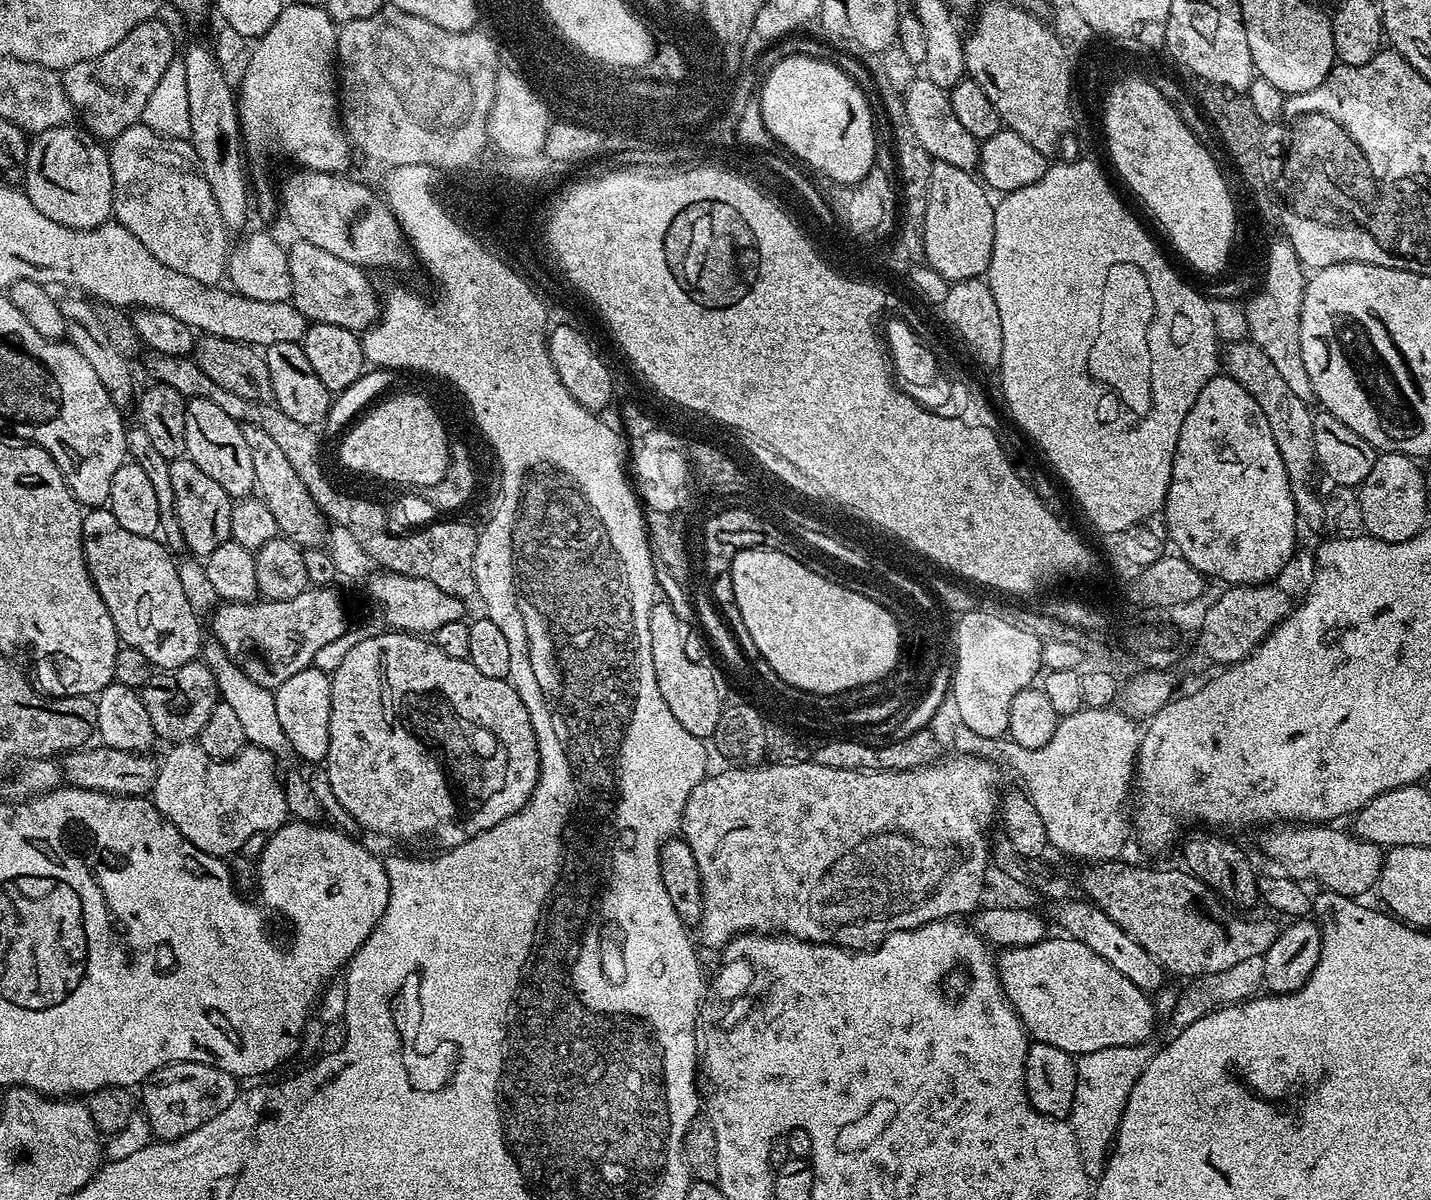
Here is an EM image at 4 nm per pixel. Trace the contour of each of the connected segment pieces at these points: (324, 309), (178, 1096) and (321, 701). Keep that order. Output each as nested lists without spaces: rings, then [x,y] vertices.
[[[297,239],[295,243],[288,248],[292,283],[290,303],[313,324],[342,326],[357,334],[371,328],[379,317],[382,300],[368,281],[369,273],[350,262],[342,262],[342,258],[334,258],[334,254],[319,246],[310,246],[310,242]]]
[[[182,1062],[168,1064],[152,1073],[143,1084],[139,1085],[138,1100],[144,1103],[143,1117],[148,1121],[151,1135],[157,1141],[177,1140],[210,1122],[214,1114],[222,1114],[230,1102],[234,1102],[238,1091],[237,1077],[226,1074],[209,1064]]]
[[[319,666],[303,668],[298,674],[286,678],[282,686],[274,689],[274,707],[278,712],[278,723],[285,731],[293,753],[312,764],[319,765],[330,750],[330,698],[332,678]]]

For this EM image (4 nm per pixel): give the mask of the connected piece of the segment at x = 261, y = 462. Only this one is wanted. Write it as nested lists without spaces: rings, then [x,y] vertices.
[[[245,423],[242,438],[246,438],[246,447],[250,449],[250,458],[254,462],[255,491],[266,502],[266,506],[270,506],[270,512],[278,521],[281,535],[303,549],[323,547],[329,538],[329,521],[312,500],[278,443],[257,424]]]

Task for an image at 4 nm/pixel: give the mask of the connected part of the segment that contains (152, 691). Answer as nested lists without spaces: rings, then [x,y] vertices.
[[[199,659],[183,664],[181,668],[157,671],[142,690],[142,699],[150,714],[150,726],[154,726],[161,741],[167,742],[195,741],[202,726],[210,722],[214,706],[221,703],[218,682],[208,665]]]

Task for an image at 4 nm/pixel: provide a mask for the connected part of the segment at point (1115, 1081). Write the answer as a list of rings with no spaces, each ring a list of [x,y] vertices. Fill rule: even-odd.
[[[1107,1047],[1106,1050],[1092,1051],[1077,1059],[1078,1085],[1075,1086],[1074,1106],[1071,1107],[1068,1121],[1074,1130],[1079,1156],[1090,1178],[1103,1172],[1116,1132],[1120,1128],[1130,1090],[1141,1077],[1138,1072],[1120,1072],[1124,1056],[1136,1056],[1136,1052],[1116,1052],[1114,1047]]]

